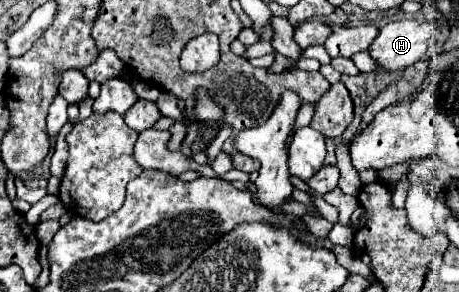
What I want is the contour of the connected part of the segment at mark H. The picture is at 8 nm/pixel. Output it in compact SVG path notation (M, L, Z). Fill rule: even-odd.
M415 18L395 20L383 26L371 46L371 56L379 64L377 74L413 66L435 44L435 30L439 30L435 22Z

